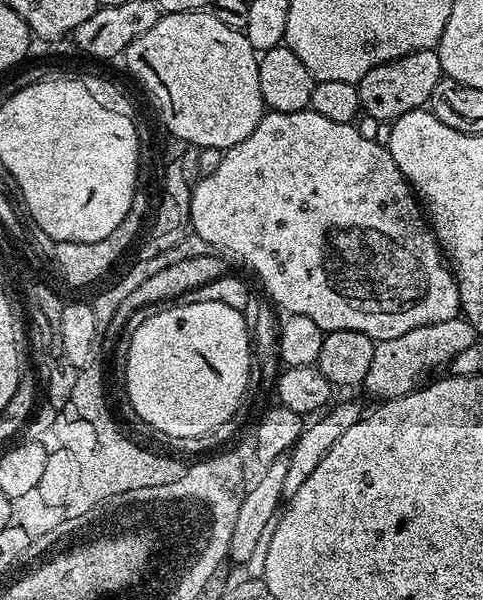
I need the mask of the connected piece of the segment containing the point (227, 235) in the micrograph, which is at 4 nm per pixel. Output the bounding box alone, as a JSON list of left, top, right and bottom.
[189,108,461,342]

